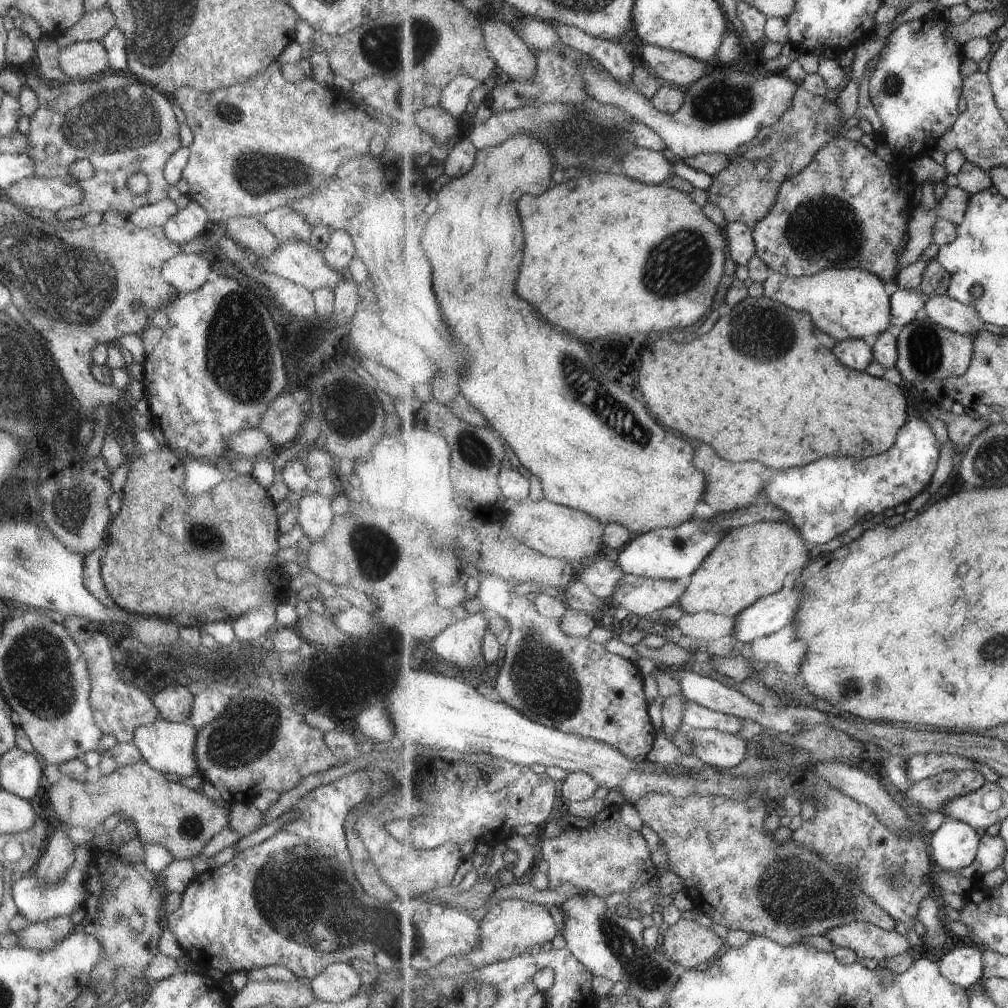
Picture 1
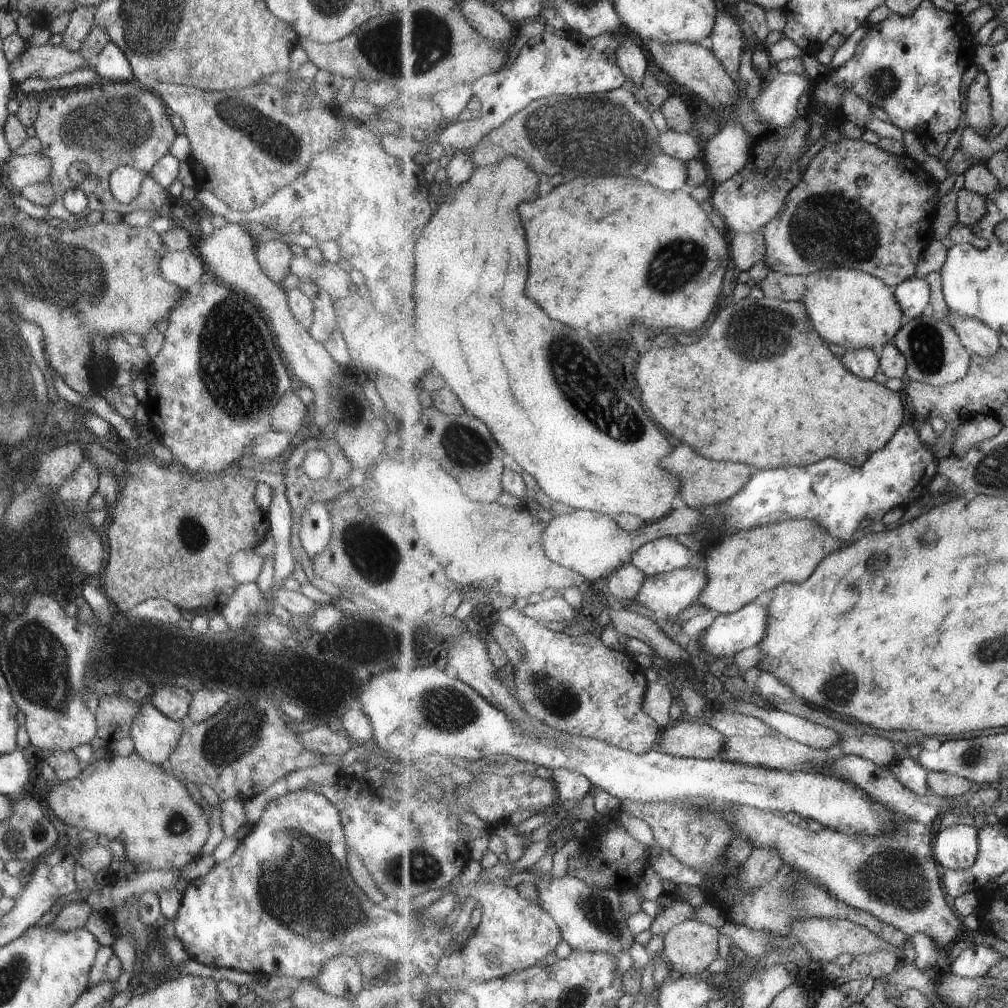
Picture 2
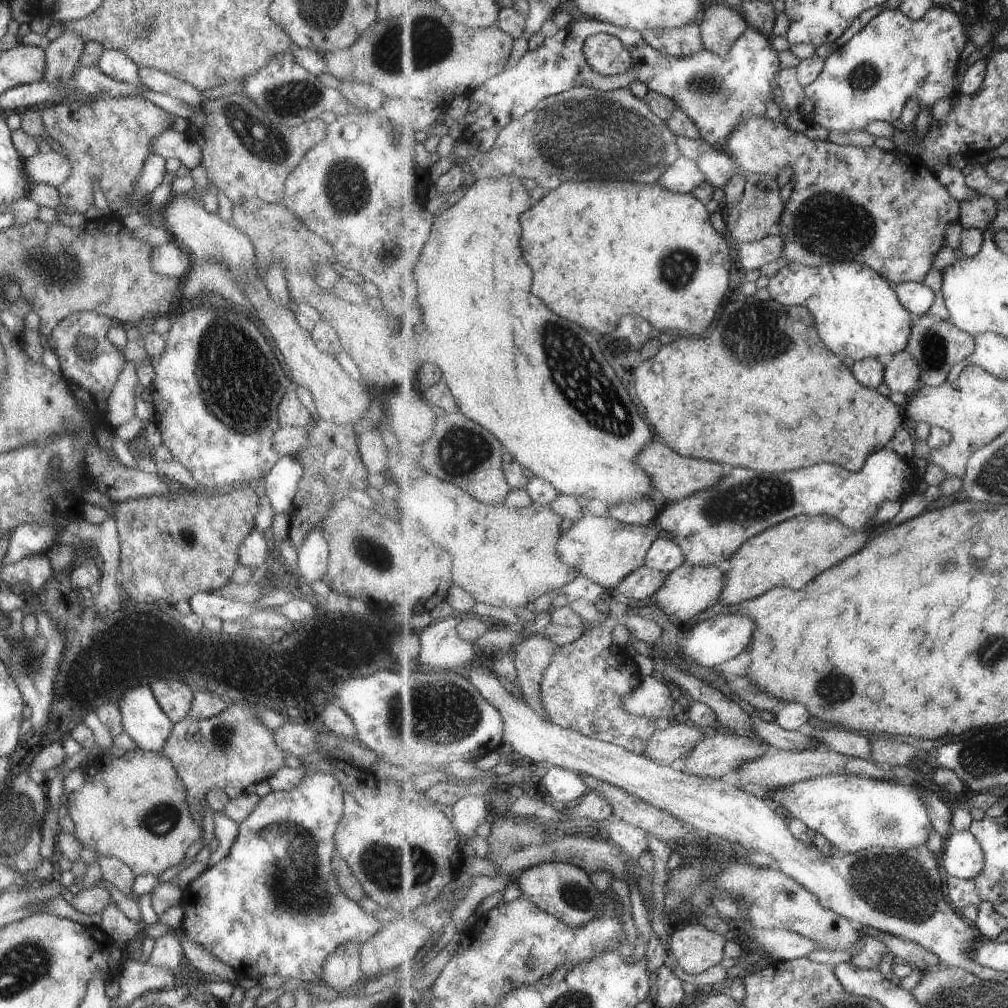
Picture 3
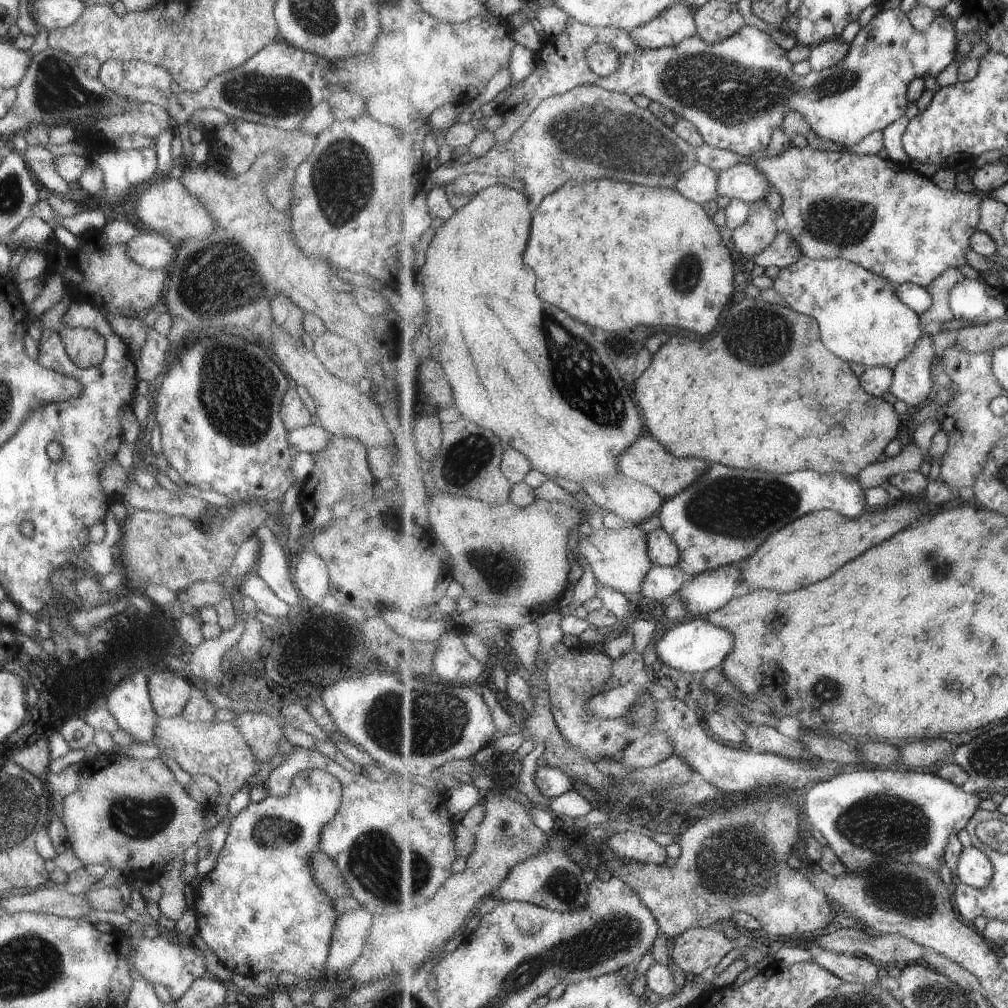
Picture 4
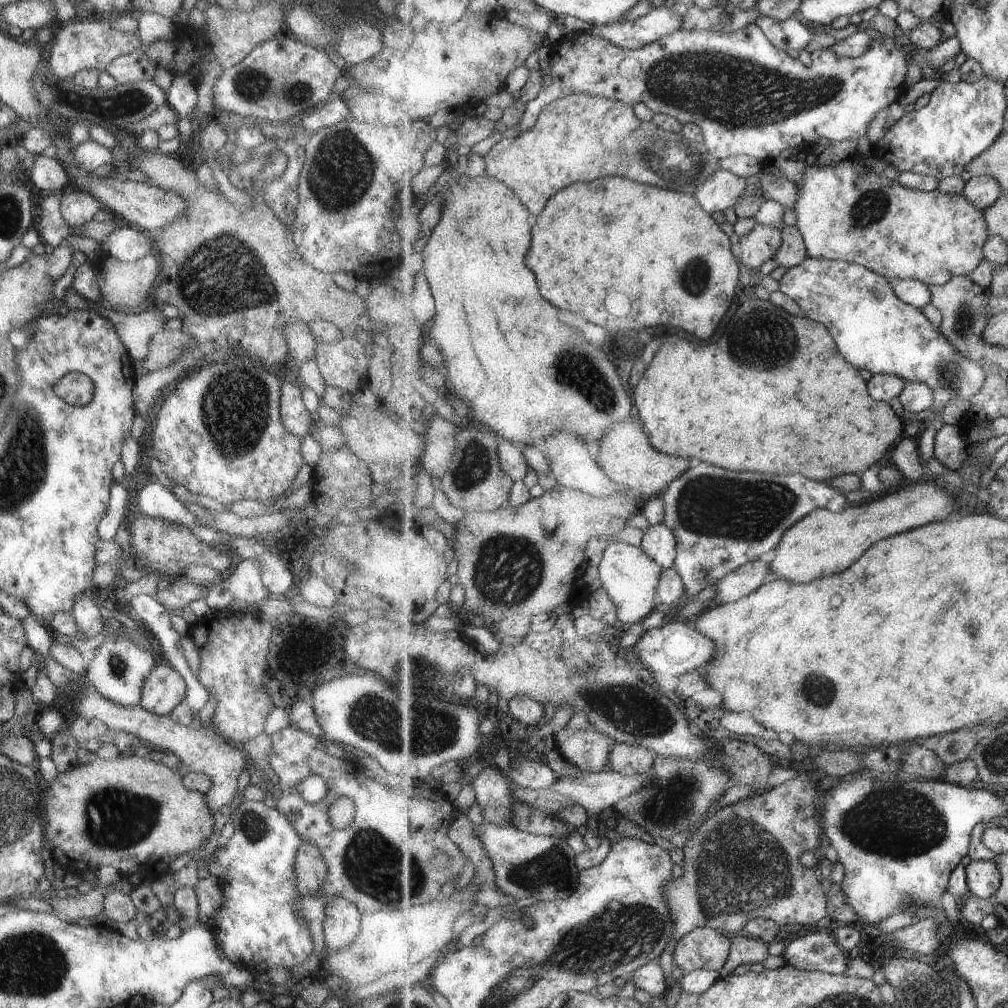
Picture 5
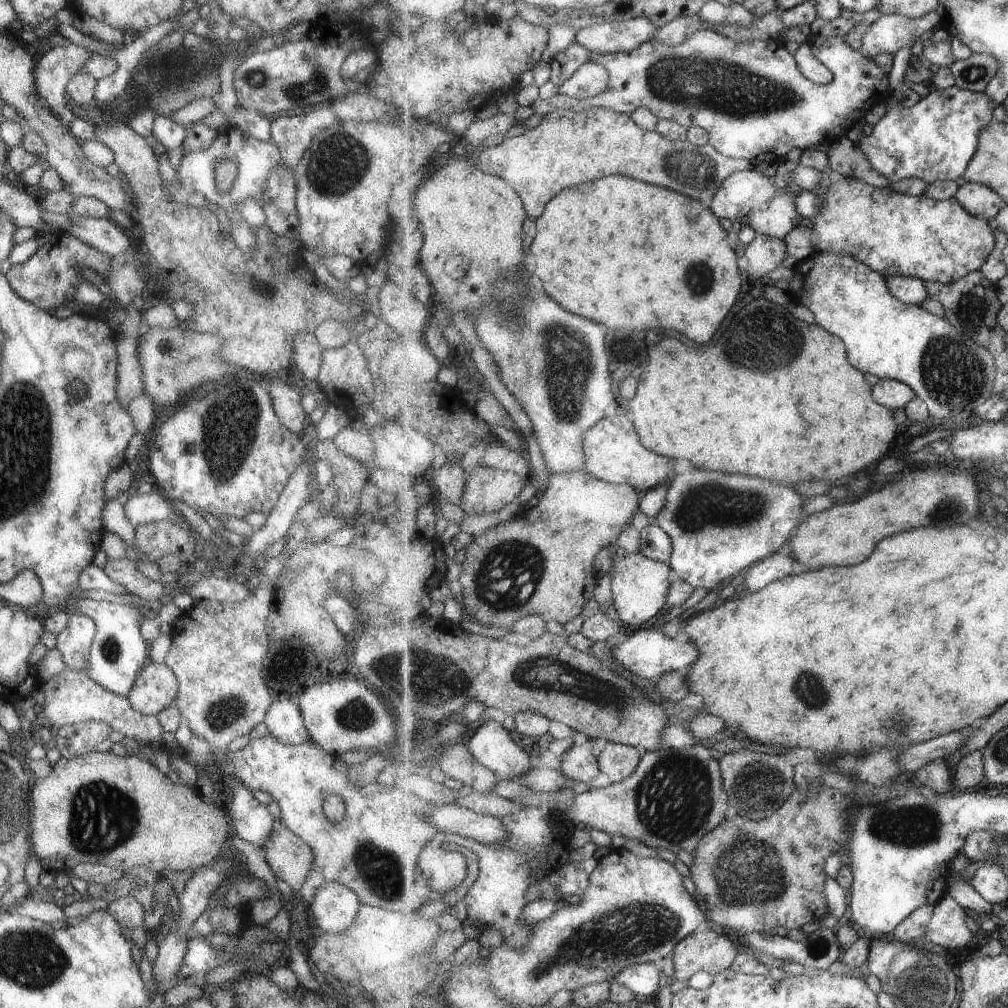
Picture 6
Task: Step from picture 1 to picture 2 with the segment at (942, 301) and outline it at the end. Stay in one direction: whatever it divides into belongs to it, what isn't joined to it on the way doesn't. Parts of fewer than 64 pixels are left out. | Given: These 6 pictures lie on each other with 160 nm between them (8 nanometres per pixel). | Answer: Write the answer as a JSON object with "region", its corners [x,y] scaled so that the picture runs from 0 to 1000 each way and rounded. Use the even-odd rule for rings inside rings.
{"region":[[[943,308],[936,313],[936,317],[950,329],[954,341],[965,352],[986,355],[994,345],[991,330],[971,317],[953,314]]]}

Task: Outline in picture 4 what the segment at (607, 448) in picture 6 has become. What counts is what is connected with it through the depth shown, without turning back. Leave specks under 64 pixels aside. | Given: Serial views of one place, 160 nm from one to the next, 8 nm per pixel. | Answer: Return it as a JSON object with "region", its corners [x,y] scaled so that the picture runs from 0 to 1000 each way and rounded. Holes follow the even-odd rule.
{"region":[[[643,430],[638,435],[634,435],[622,448],[618,448],[618,454],[614,452],[612,458],[614,458],[612,464],[614,464],[614,468],[618,468],[620,475],[627,475],[648,484],[656,490],[660,497],[670,494],[670,490],[674,490],[682,482],[693,478],[696,470],[701,470],[706,465],[705,460],[697,458],[695,454],[675,454],[666,451],[656,438]],[[616,456],[618,456],[618,462],[616,462]]]}

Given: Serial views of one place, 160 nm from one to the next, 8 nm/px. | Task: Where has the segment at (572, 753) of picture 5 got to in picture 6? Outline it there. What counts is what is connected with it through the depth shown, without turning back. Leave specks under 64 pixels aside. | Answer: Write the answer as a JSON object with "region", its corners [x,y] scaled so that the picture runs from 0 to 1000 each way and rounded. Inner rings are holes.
{"region":[[[583,734],[575,740],[569,740],[557,749],[557,766],[565,773],[571,785],[584,784],[584,776],[588,776],[597,764],[593,751],[588,750],[589,734]]]}

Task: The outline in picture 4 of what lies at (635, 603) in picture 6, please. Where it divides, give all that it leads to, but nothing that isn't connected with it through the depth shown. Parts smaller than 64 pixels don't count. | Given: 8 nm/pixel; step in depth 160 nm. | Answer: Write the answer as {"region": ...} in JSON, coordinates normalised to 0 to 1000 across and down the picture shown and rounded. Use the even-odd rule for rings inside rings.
{"region":[[[621,521],[613,526],[597,524],[589,526],[580,532],[576,538],[570,541],[569,550],[588,565],[592,576],[600,581],[617,588],[623,596],[629,599],[636,595],[636,579],[642,571],[642,567],[649,560],[643,552],[644,532],[634,521]]]}

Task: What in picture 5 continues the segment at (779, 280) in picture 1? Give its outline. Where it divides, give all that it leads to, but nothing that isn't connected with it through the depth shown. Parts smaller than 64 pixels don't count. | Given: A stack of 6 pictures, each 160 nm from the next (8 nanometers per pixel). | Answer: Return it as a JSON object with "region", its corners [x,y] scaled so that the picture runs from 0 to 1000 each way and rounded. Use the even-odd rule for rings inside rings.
{"region":[[[802,254],[794,263],[782,267],[782,271],[773,280],[773,285],[775,290],[791,300],[801,314],[816,320],[824,327],[832,347],[836,347],[836,353],[848,365],[864,367],[866,372],[890,372],[900,379],[918,380],[923,383],[928,401],[925,401],[922,407],[926,411],[934,410],[945,396],[963,397],[978,381],[978,365],[955,351],[935,327],[926,323],[926,319],[916,312],[915,307],[896,300],[883,279],[880,275],[850,261]]]}

